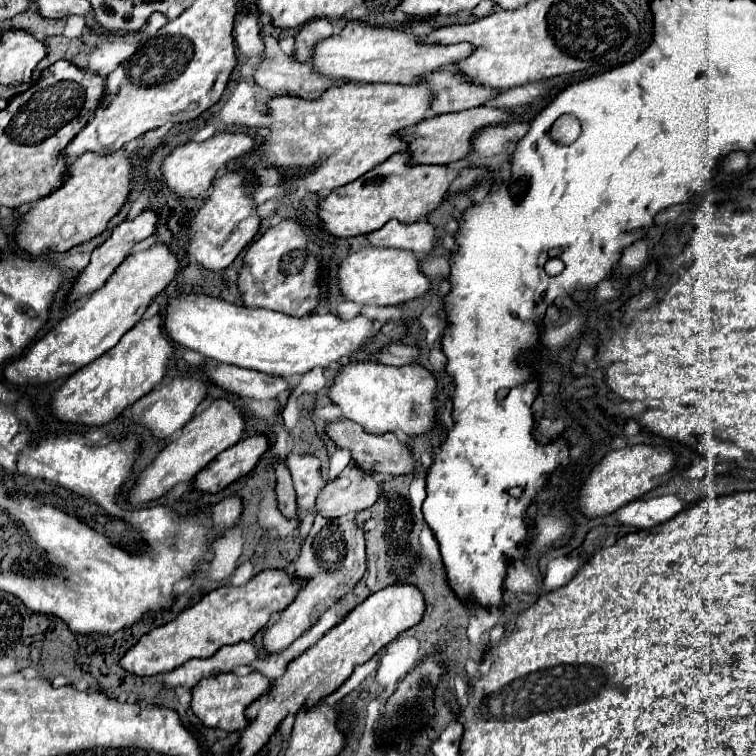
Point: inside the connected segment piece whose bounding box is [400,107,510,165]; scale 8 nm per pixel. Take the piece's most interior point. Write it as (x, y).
(442, 139)

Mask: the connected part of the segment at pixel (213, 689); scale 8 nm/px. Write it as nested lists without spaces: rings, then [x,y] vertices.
[[[252,671],[246,677],[238,677],[232,673],[216,675],[210,679],[202,679],[196,687],[192,687],[190,707],[204,727],[218,727],[232,733],[246,727],[246,717],[244,717],[246,707],[252,701],[256,701],[264,691],[268,691],[268,687],[270,687],[270,681],[258,671]]]

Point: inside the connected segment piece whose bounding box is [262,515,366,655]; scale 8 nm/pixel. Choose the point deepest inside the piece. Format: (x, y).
(333, 560)

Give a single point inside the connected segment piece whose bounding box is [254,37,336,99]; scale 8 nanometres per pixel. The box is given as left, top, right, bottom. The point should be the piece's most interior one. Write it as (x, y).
(278, 73)

